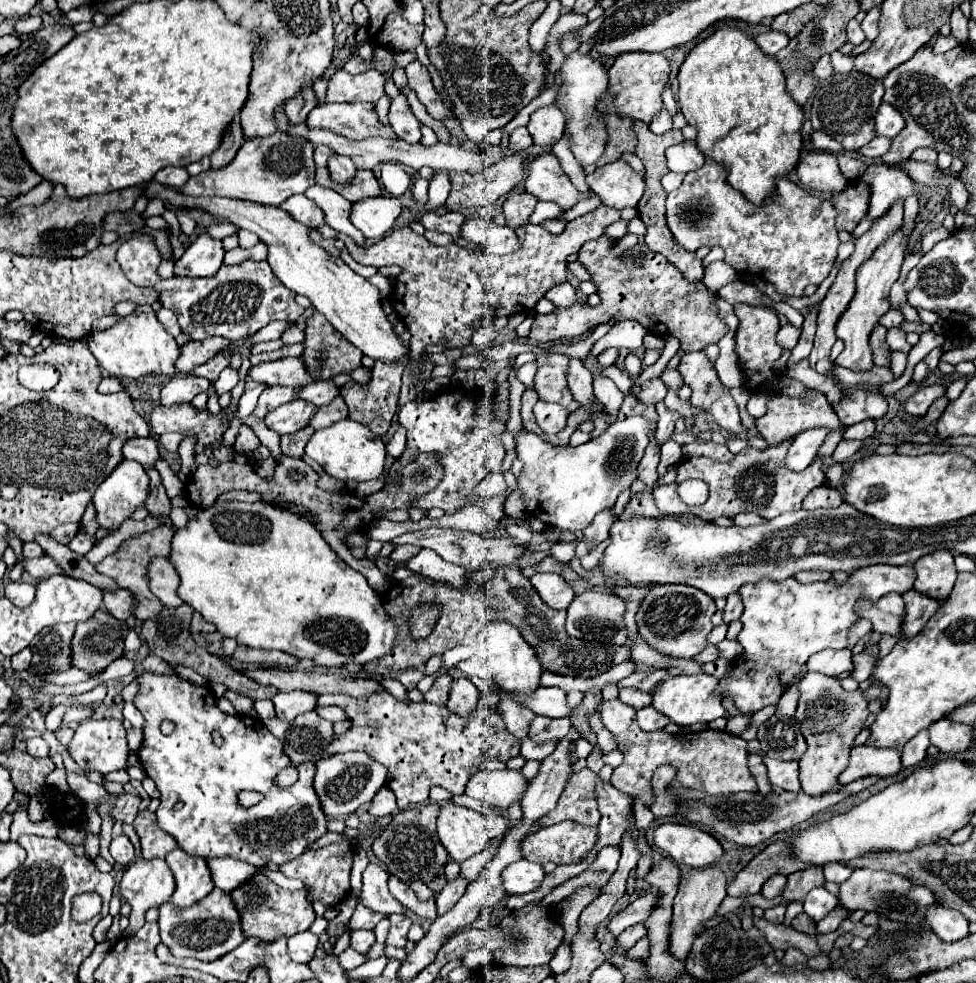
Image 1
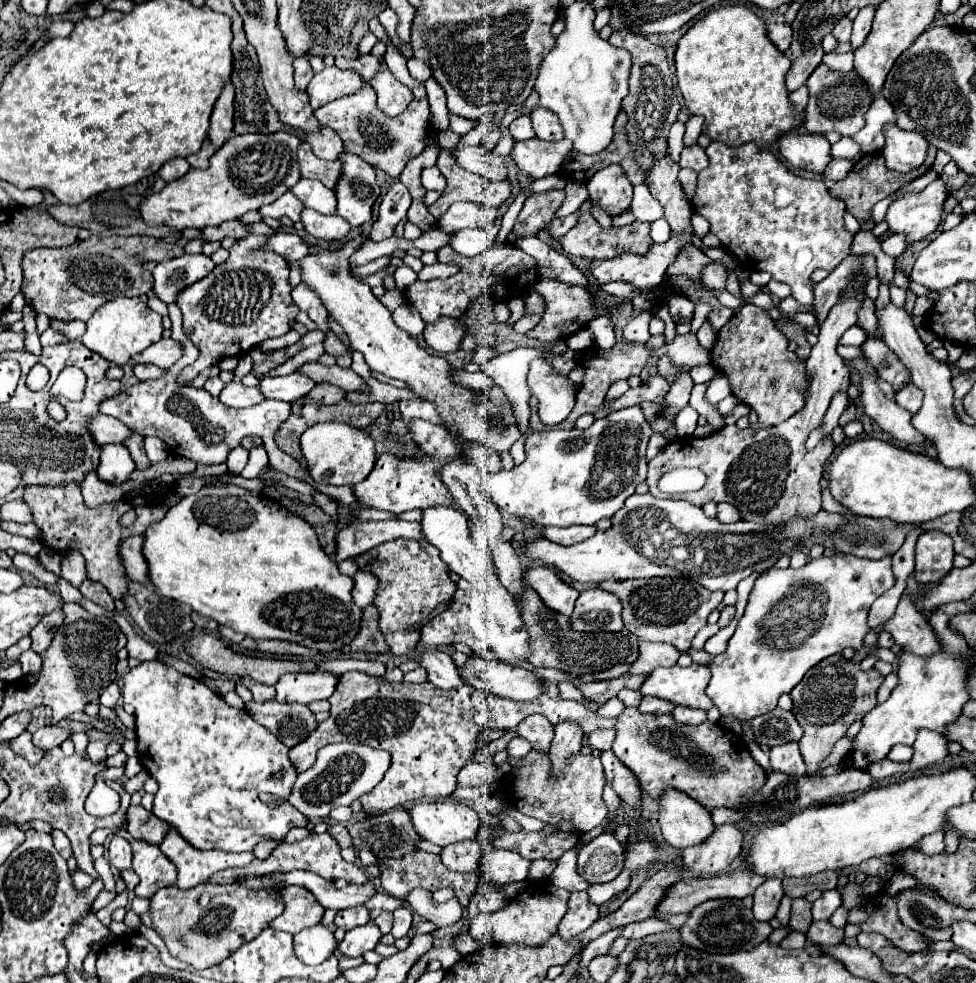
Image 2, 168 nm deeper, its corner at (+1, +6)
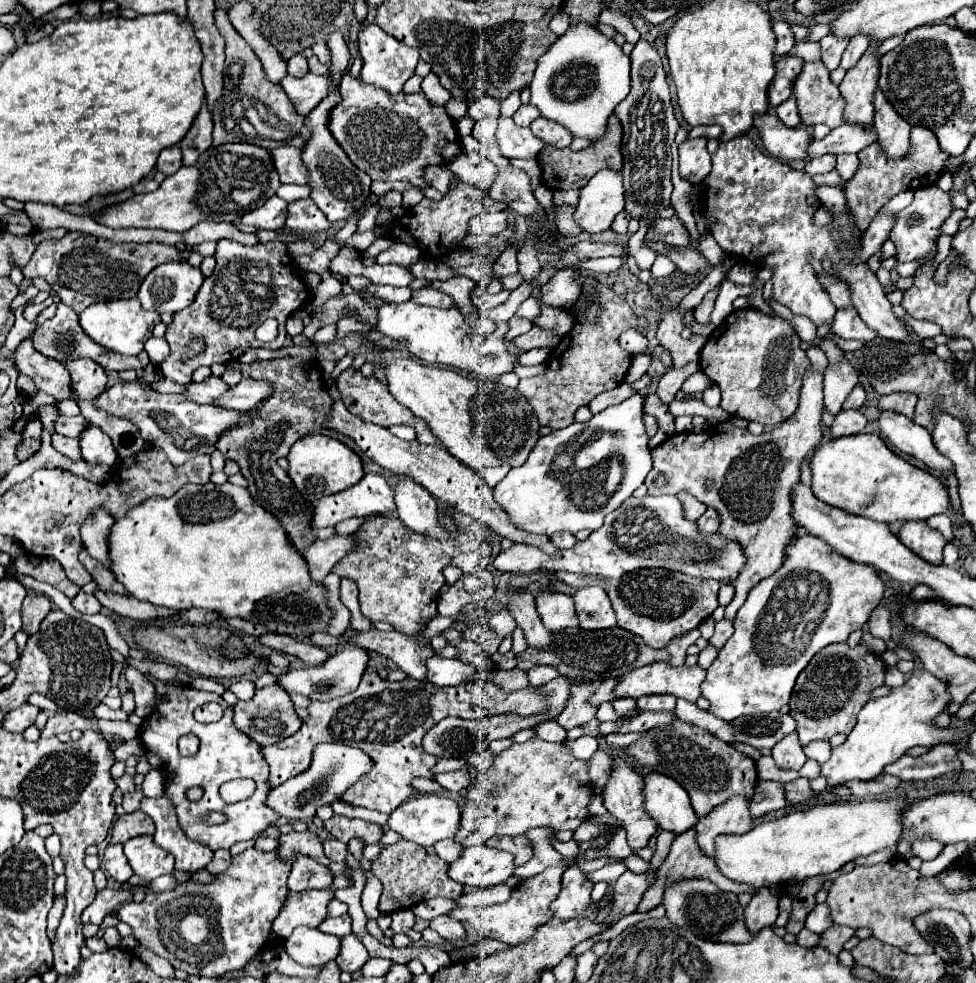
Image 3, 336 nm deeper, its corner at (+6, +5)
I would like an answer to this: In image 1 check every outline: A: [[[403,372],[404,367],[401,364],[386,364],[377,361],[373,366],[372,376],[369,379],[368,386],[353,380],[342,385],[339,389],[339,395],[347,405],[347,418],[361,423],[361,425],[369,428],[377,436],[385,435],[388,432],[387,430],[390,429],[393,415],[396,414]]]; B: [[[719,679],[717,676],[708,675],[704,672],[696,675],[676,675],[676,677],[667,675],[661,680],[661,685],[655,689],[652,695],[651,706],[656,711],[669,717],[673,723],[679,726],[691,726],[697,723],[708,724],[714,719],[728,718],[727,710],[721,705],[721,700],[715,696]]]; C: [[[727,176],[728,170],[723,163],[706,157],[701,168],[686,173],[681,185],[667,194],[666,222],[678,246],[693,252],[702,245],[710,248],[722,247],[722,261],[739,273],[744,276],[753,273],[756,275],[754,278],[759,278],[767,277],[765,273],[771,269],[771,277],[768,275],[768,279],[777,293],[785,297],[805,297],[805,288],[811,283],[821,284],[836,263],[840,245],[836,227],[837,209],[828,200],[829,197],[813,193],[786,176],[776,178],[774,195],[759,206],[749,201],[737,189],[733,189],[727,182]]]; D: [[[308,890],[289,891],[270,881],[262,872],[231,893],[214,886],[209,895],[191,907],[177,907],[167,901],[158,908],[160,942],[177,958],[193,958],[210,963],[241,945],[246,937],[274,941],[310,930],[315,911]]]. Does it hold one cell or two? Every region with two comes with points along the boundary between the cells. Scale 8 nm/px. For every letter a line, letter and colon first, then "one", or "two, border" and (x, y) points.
A: one
B: one
C: one
D: two, border (230, 893), (230, 898), (240, 917), (241, 930), (246, 936)

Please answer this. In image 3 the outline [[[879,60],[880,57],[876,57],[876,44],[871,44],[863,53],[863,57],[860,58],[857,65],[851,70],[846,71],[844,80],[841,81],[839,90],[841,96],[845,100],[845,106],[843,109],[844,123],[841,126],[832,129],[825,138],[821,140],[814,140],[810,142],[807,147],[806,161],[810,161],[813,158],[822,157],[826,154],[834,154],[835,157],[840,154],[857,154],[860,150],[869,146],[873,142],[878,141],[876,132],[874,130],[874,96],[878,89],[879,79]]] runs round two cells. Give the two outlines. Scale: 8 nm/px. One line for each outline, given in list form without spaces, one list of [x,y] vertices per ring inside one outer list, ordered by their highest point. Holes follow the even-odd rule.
[[[871,44],[857,65],[846,71],[839,90],[845,100],[844,123],[853,123],[865,129],[874,127],[874,96],[878,89],[879,60],[876,44]]]
[[[843,123],[832,129],[825,138],[812,139],[807,147],[806,161],[826,154],[834,154],[835,157],[840,154],[858,155],[860,150],[876,141],[878,141],[878,137],[876,137],[874,127],[865,129],[853,123]]]

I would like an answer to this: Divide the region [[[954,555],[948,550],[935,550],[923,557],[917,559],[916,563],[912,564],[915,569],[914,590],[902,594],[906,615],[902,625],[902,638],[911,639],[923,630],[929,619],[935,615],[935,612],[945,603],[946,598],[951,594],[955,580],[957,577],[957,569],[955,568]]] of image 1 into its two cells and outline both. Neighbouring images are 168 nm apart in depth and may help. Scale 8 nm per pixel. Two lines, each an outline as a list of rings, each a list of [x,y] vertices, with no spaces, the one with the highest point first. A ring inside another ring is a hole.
[[[935,550],[917,559],[914,590],[933,599],[946,600],[955,586],[957,569],[954,555],[948,550]]]
[[[911,590],[902,594],[902,596],[906,607],[906,615],[902,625],[902,638],[911,639],[923,630],[925,624],[941,608],[945,600],[933,599],[928,595],[918,593],[917,590]]]

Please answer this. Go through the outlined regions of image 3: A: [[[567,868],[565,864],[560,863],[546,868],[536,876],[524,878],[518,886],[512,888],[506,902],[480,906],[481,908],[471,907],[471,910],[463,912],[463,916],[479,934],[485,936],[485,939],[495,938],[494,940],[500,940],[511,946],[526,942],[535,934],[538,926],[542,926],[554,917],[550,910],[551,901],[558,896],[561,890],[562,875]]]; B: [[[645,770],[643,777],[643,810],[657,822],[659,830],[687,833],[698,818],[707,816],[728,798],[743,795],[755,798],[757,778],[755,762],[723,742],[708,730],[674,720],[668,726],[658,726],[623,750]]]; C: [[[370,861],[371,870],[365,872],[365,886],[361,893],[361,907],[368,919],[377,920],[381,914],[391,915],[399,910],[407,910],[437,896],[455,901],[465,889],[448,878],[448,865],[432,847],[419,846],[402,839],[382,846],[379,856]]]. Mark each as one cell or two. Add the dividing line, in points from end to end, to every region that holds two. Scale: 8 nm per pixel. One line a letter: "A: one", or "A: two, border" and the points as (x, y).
A: one
B: two, border (645, 772), (648, 770), (660, 771), (672, 777), (688, 795), (689, 803), (698, 817)
C: two, border (371, 870), (381, 884), (377, 908), (382, 913)

